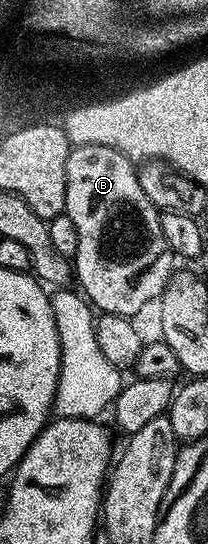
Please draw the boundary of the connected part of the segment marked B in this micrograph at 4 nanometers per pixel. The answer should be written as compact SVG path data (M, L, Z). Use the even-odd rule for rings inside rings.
M89 143L83 147L75 146L68 157L68 165L66 166L66 210L64 212L68 217L72 217L72 221L76 224L76 233L80 233L80 245L76 248L76 253L72 260L72 271L76 276L77 286L80 288L81 294L99 312L108 315L124 315L131 317L138 309L153 299L160 299L162 291L169 282L172 272L175 270L176 256L170 250L168 241L164 241L164 229L160 229L160 211L154 206L152 201L148 201L148 193L144 193L144 189L140 189L140 181L138 180L138 172L135 164L124 153L120 153L116 149L112 149L108 145L96 145Z

